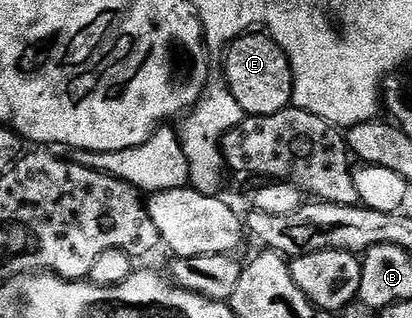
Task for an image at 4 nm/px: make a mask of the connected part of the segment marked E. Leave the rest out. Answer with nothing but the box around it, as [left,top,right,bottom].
[224,32,293,116]

